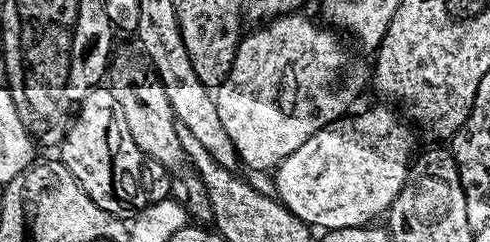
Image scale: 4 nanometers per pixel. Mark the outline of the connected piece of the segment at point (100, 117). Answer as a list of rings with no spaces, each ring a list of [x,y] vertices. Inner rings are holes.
[[[99,84],[84,96],[72,121],[62,137],[60,160],[76,176],[76,180],[92,196],[104,212],[119,216],[133,216],[148,204],[141,186],[144,155],[136,148],[132,132],[124,120],[124,111],[116,96],[105,85]],[[127,214],[127,215],[126,215]]]

